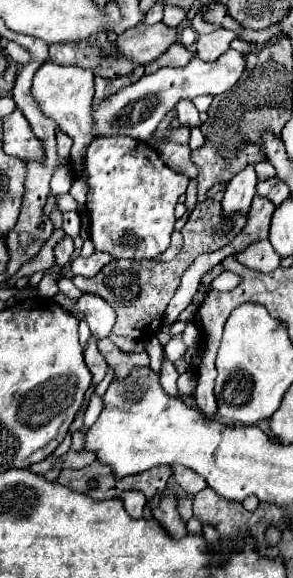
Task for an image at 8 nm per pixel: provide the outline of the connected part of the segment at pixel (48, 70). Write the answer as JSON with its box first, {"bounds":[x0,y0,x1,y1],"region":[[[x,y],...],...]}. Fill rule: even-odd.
{"bounds":[31,61,95,205],"region":[[[45,61],[35,77],[33,77],[33,87],[31,87],[31,95],[37,101],[39,109],[43,115],[47,115],[49,119],[53,119],[57,123],[57,127],[67,133],[69,137],[73,137],[73,147],[71,147],[71,157],[77,163],[77,179],[71,187],[71,195],[79,205],[85,205],[85,195],[87,195],[87,187],[83,183],[83,179],[79,177],[79,169],[85,157],[85,151],[89,147],[89,143],[95,137],[93,131],[93,117],[91,117],[91,99],[93,99],[93,71],[83,69],[83,67],[61,67],[53,61]]]}

